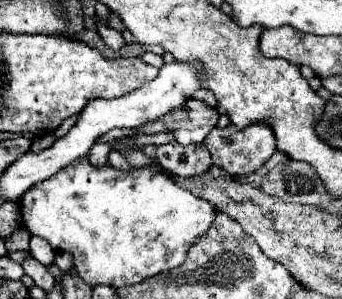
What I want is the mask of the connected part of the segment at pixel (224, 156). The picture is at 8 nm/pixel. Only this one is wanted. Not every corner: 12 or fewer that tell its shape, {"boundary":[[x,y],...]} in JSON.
{"boundary":[[270,124],[214,128],[204,146],[214,166],[240,178],[274,154]]}

